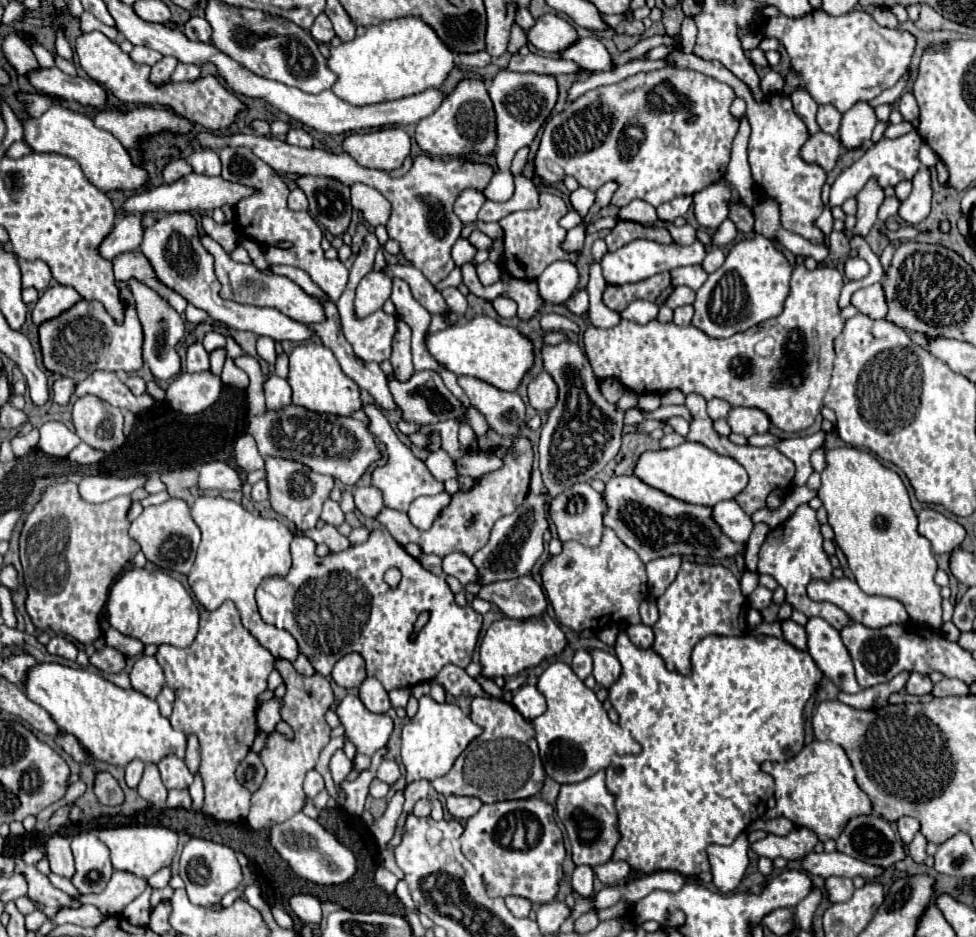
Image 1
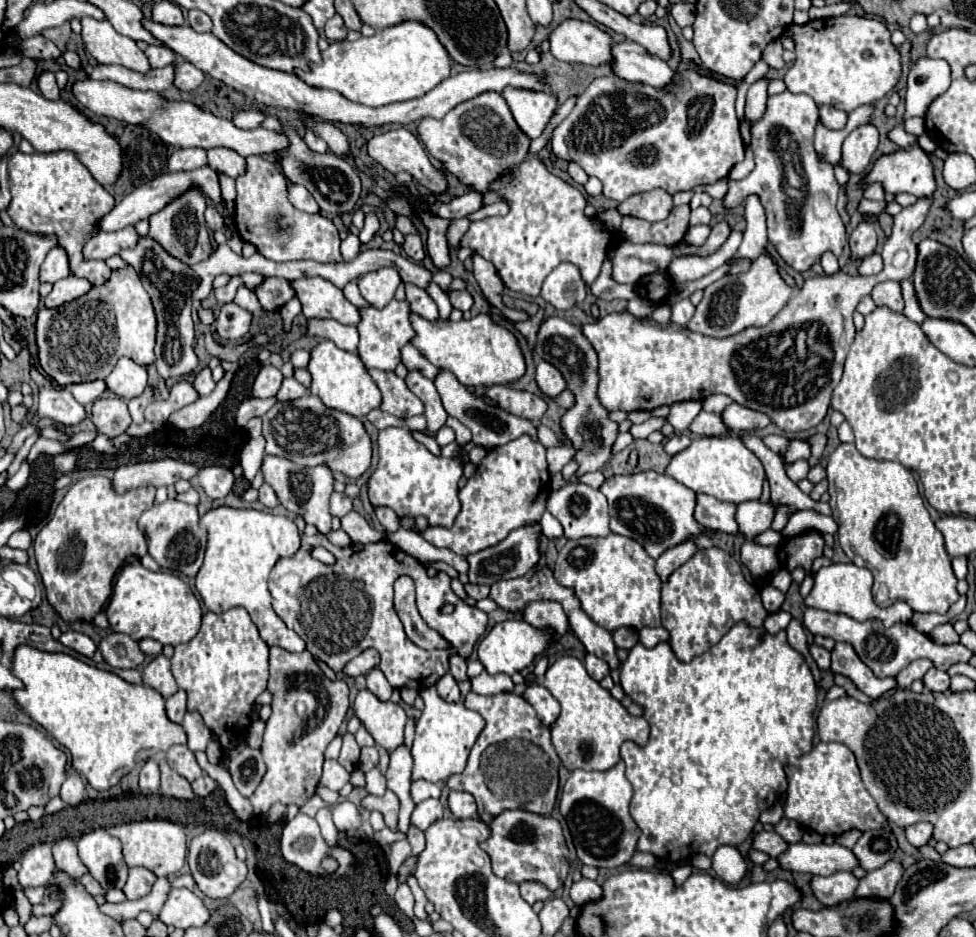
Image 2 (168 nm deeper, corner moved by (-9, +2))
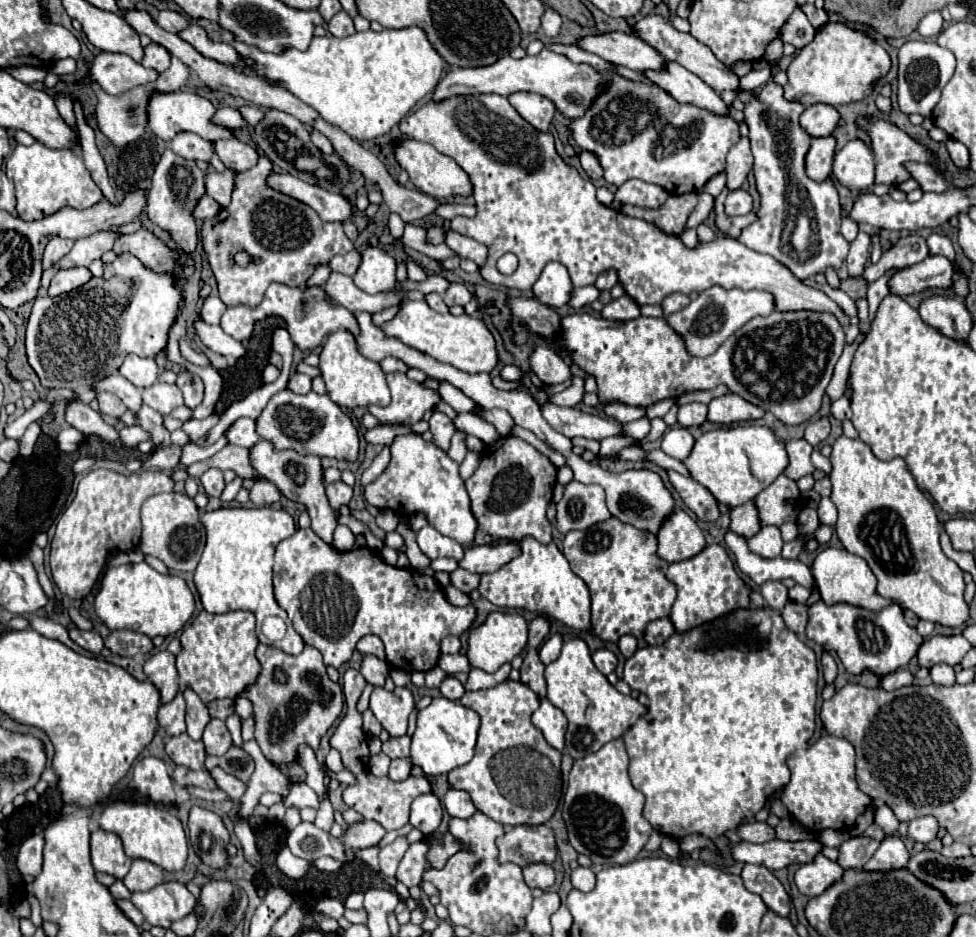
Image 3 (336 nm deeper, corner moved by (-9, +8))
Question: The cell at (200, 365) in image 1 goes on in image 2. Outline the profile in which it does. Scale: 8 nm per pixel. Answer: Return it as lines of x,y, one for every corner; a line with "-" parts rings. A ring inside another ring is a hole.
205,366
205,368
201,368
201,370
197,372
197,378
195,378
193,386
197,388
199,396
207,396
207,394
215,388
215,382
213,382
213,378
211,378
211,368
209,368
209,366

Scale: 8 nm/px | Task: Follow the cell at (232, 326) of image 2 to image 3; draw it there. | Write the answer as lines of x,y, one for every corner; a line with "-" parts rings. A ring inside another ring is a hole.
261,156
255,168
239,174
231,204
217,216
203,220
201,246
217,278
219,298
227,306
259,304
271,282
303,288
319,266
327,266
333,256
353,250
353,242
345,236
341,224
323,222
313,208
267,188
265,178
271,174
271,168
273,164
-
239,250
249,254
245,268
235,262
-
253,258
259,258
259,262
253,262

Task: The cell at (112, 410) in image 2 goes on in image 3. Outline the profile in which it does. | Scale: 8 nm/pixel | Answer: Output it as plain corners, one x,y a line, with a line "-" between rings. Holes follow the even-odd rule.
101,392
101,394
97,396
97,400
99,400
99,410
101,410
101,414
119,418
119,416
123,416
125,410
127,410
125,404
123,404
115,394
111,394
111,392

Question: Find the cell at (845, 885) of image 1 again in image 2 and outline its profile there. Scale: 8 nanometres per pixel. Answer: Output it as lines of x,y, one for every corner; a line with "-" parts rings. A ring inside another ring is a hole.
839,872
831,876
815,876
813,878
813,892
817,900
825,906
839,906
853,898
859,878
855,878
851,872

